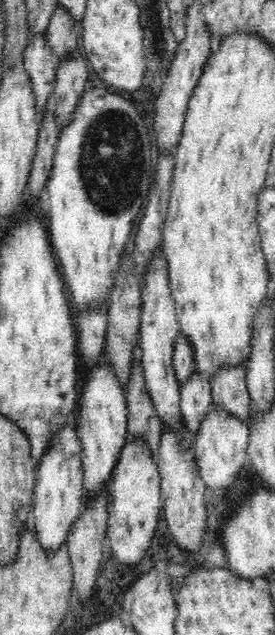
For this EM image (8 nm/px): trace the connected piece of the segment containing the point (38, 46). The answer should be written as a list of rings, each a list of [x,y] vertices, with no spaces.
[[[30,34],[24,49],[24,68],[30,76],[39,117],[46,111],[48,99],[56,87],[56,67],[51,59],[51,49],[47,46],[45,36],[31,37]]]

